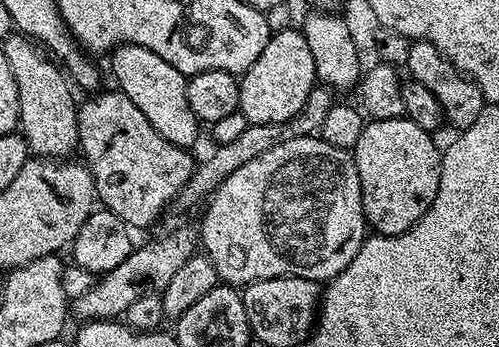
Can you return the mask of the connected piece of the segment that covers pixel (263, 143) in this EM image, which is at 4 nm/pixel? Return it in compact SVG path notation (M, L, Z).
M318 84L307 96L305 109L295 116L291 116L291 120L283 120L279 124L247 125L235 140L218 145L210 158L205 158L202 162L200 159L194 165L192 176L187 180L187 184L183 184L183 188L177 194L176 205L179 204L183 209L189 210L200 198L202 200L208 199L216 190L217 185L227 176L231 176L231 172L235 172L235 168L243 168L243 164L247 164L247 160L255 160L255 156L275 148L275 144L287 144L287 140L314 137L320 131L323 120L327 120L327 112L331 112L334 104L334 91L330 90L328 86Z

